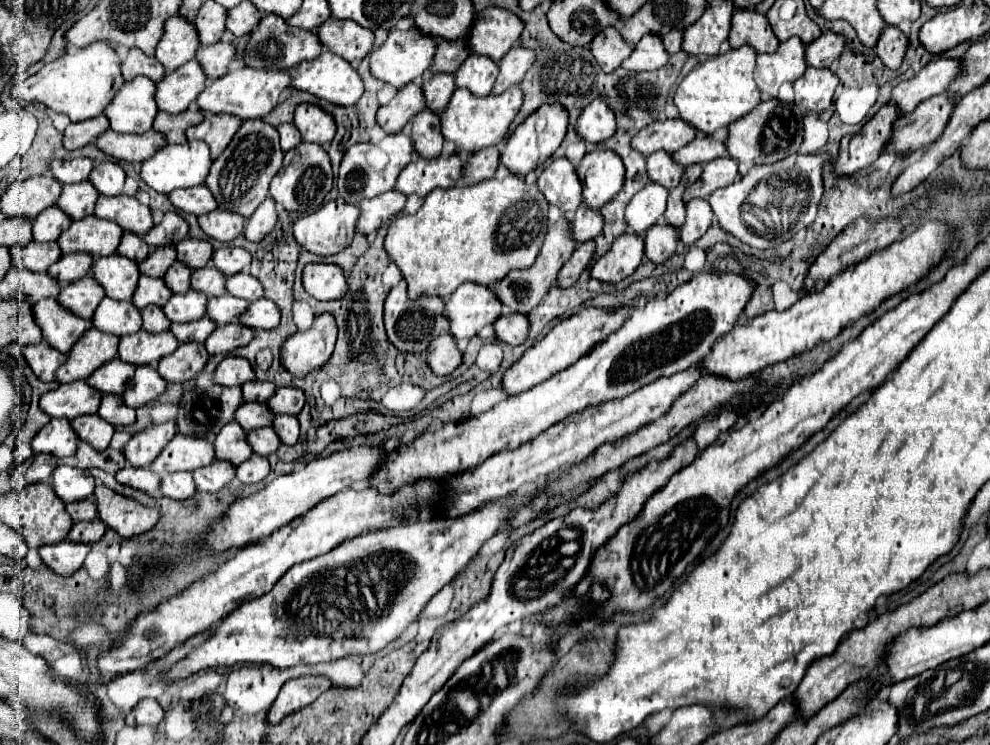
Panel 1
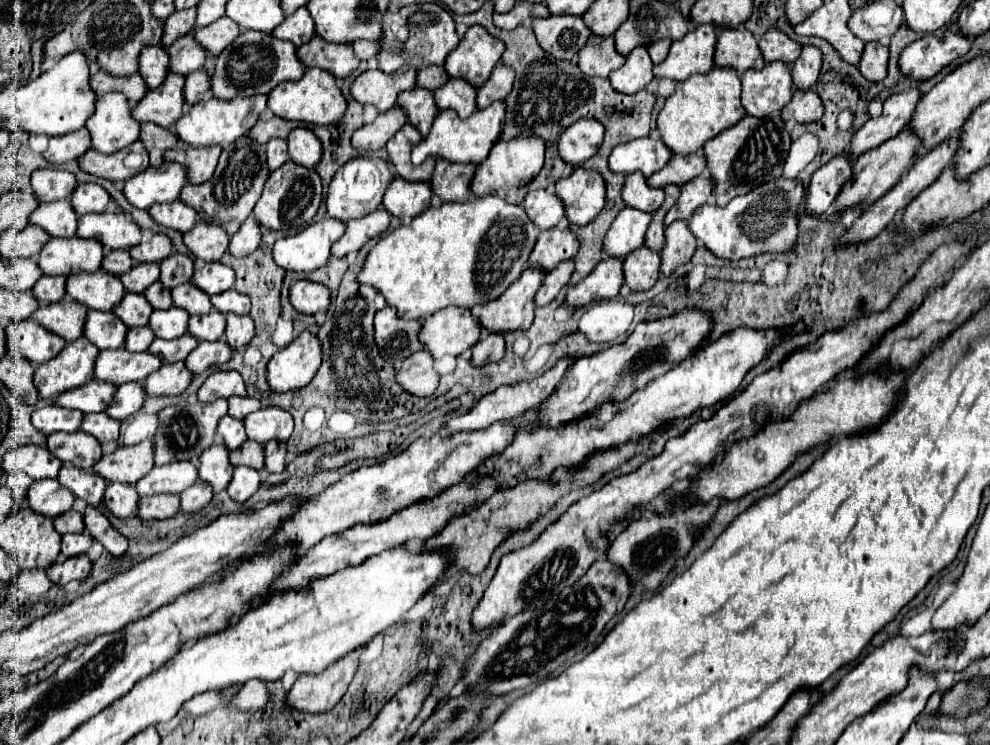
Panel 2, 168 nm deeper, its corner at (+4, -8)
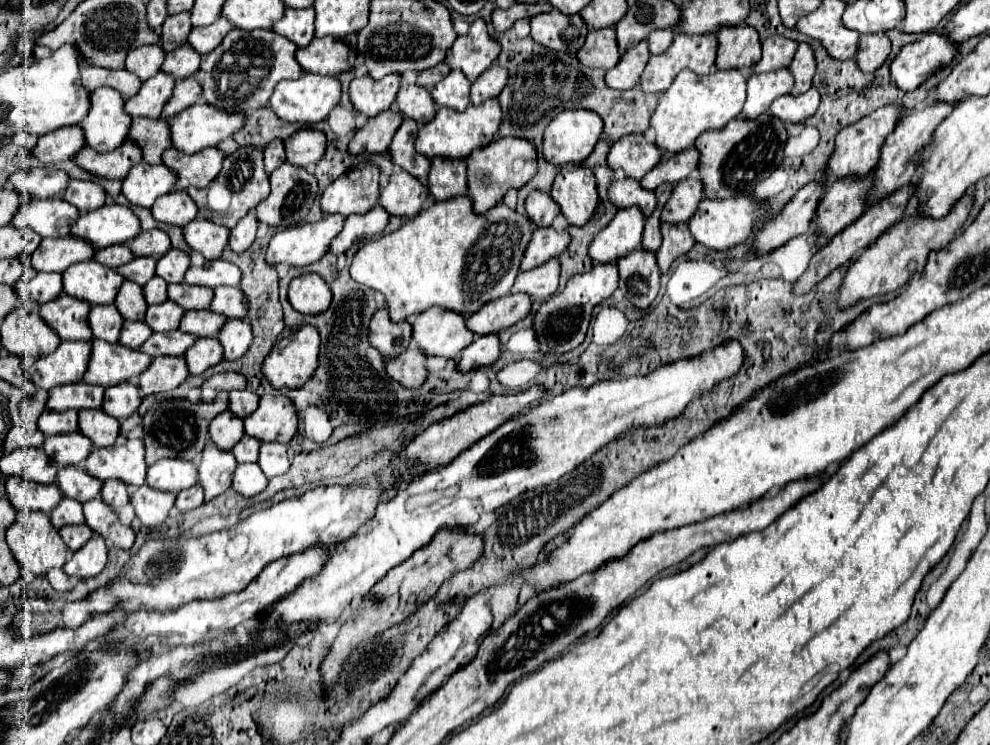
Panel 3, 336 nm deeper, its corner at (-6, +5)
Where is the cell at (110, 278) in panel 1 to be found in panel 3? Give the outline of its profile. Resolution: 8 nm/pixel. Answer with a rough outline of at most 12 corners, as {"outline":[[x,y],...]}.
{"outline":[[95,259],[63,271],[63,291],[91,305],[113,303],[123,281]]}

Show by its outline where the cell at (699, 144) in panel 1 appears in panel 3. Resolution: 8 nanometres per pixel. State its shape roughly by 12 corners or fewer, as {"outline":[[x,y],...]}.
{"outline":[[695,147],[661,159],[641,179],[645,189],[677,183],[699,167]]}

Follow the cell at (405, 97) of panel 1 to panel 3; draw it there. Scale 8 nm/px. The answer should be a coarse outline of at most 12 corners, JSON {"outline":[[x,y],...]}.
{"outline":[[381,111],[355,133],[353,155],[387,151],[403,115]]}

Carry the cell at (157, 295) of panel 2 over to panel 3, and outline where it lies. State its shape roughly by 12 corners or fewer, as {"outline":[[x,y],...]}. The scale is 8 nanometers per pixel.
{"outline":[[157,275],[143,287],[149,305],[167,301],[167,281]]}

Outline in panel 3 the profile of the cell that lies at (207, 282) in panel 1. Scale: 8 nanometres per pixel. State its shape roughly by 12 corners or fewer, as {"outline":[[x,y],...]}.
{"outline":[[171,283],[169,299],[183,309],[207,309],[209,287]]}

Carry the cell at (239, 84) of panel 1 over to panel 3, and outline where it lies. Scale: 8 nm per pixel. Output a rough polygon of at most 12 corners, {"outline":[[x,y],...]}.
{"outline":[[209,103],[183,109],[171,123],[185,153],[219,145],[247,115]]}

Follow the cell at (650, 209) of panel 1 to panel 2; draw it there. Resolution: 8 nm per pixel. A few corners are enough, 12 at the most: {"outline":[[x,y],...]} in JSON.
{"outline":[[623,208],[603,238],[603,254],[623,260],[643,244],[651,218]]}

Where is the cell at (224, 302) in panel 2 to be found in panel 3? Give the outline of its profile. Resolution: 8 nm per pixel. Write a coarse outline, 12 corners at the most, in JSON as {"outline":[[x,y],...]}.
{"outline":[[217,287],[211,311],[247,317],[249,301],[239,287]]}

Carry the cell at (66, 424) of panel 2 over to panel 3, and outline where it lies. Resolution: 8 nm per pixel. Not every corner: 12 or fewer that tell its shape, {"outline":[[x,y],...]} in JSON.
{"outline":[[43,411],[39,429],[45,435],[77,431],[79,411]]}

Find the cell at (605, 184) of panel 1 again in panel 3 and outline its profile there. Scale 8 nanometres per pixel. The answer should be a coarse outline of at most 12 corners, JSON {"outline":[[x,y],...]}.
{"outline":[[585,165],[555,177],[551,197],[569,225],[585,225],[599,203]]}

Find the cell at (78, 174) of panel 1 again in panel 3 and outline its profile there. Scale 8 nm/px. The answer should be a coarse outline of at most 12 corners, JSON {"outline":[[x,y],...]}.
{"outline":[[61,169],[19,170],[9,177],[19,201],[63,195]]}

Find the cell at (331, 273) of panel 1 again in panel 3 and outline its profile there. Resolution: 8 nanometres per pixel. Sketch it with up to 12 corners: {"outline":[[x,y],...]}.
{"outline":[[321,275],[291,281],[289,301],[301,313],[323,313],[331,289]]}

